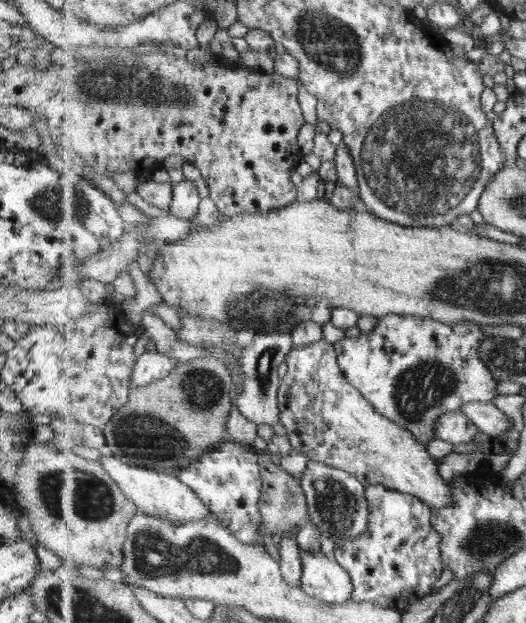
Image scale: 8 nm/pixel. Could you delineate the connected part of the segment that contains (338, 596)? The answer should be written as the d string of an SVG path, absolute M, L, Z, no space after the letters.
M301 549L303 563L302 589L313 598L326 604L345 605L353 594L352 577L339 564L323 553Z

